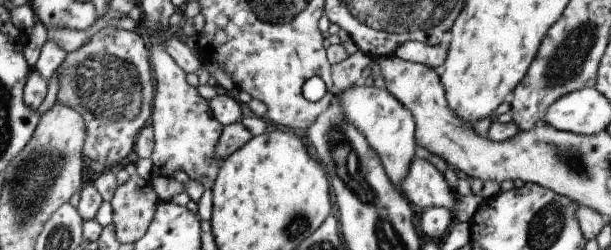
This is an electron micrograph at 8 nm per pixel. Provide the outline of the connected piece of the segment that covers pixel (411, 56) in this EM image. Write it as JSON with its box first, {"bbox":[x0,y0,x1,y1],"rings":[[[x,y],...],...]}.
{"bbox":[393,36,448,71],"rings":[[[448,36],[444,37],[441,43],[434,46],[407,41],[395,47],[393,55],[406,62],[415,62],[432,70],[440,71],[448,50],[448,43]]]}

